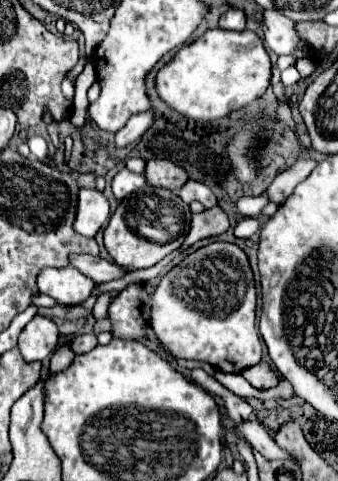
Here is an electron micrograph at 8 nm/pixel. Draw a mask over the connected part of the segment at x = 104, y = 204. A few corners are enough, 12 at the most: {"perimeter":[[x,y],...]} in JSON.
{"perimeter":[[81,188],[73,228],[95,236],[109,218],[99,190]]}

